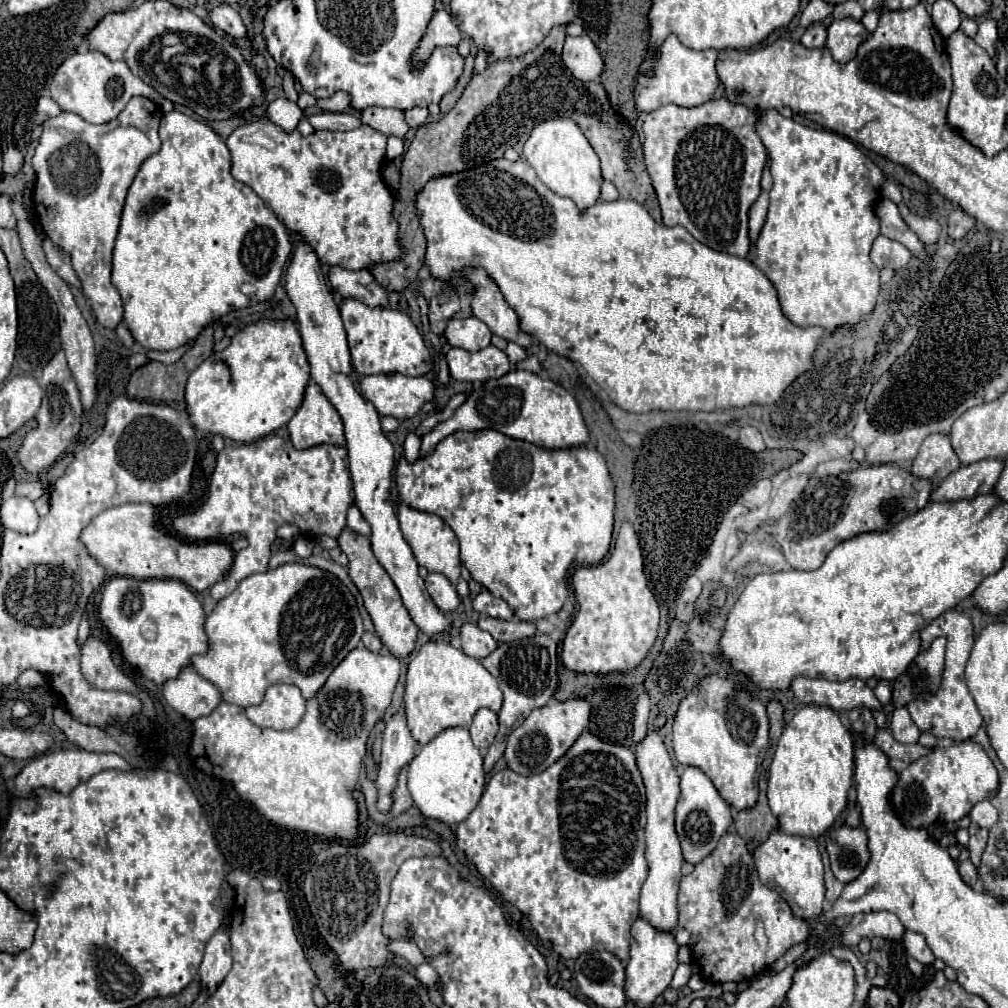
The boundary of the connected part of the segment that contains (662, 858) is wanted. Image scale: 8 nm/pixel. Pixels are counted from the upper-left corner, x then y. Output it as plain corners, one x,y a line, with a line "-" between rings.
648,731
646,737
636,743
636,761
646,785
646,861
650,867
648,879
642,885
640,895
640,915
650,921
660,931
674,931
678,923
676,895
678,883
682,879
682,847
674,829
674,807
680,795
680,777
672,765
664,741
656,731

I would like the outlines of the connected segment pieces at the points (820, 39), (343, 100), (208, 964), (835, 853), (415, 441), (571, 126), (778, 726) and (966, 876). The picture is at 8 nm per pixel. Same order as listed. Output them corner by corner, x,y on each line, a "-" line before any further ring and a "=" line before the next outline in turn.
818,23
806,29
800,43
806,47
822,47
826,43
826,37
828,37
828,27
824,23
=
336,91
330,99
318,99
316,105
322,109
322,111
334,111
334,113
342,113
348,109
348,103
350,103
350,97
342,91
=
220,927
204,949
204,959
200,963
200,983
202,987
216,989
216,985
226,977
232,967
230,957
230,937
224,927
=
842,825
828,831
824,837
834,877
838,877
838,881
842,883
856,879
870,859
866,847
866,831
862,827
=
413,432
409,433
404,441
403,454
408,462
413,463
419,458
420,446
421,438
=
568,117
538,123
524,143
524,157
548,189
562,197
574,199
580,209
586,209
598,201
602,185
598,155
590,147
582,129
=
770,699
768,705
768,717
770,717
770,739
778,739
784,727
784,707
780,705
780,701
=
960,861
958,863
958,873
960,873
960,877
962,877
962,881
966,883
966,885
974,885
974,881
976,881
976,877
978,877
978,871
976,871
976,867
972,865
972,861

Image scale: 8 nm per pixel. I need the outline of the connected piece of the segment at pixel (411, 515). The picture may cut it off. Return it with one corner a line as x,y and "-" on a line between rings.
404,503
396,507
396,515
400,521
400,529
404,533
404,539
412,547
412,553
420,567
426,567
428,571
442,573
452,585
460,579
460,559
458,559
458,539
454,541
454,531
434,513
424,513
418,509
412,509

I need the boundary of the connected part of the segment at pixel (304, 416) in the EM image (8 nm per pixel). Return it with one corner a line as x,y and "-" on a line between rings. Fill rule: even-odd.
314,381
306,387
304,401
298,413
290,419
288,431
296,449
310,449
322,443
346,447
342,419

